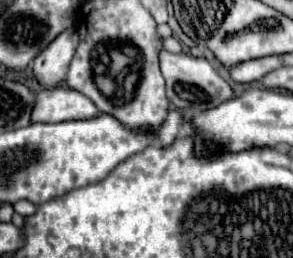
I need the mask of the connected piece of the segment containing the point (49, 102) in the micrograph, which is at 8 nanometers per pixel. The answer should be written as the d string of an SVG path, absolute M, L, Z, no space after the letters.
M48 88L38 92L38 98L40 102L32 110L32 122L90 120L102 114L88 96L72 88Z

